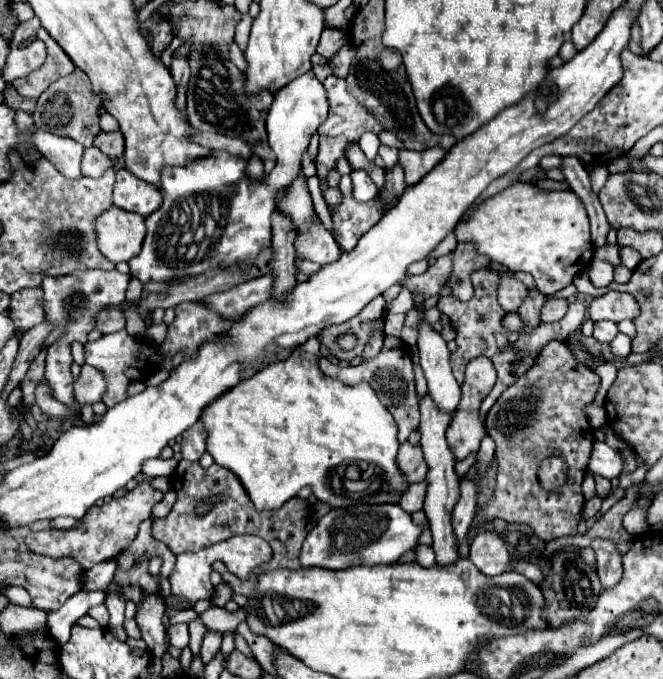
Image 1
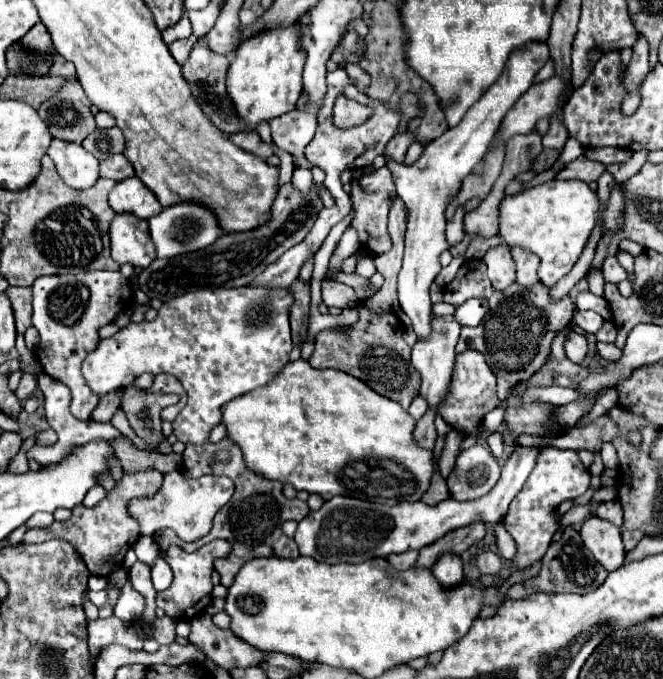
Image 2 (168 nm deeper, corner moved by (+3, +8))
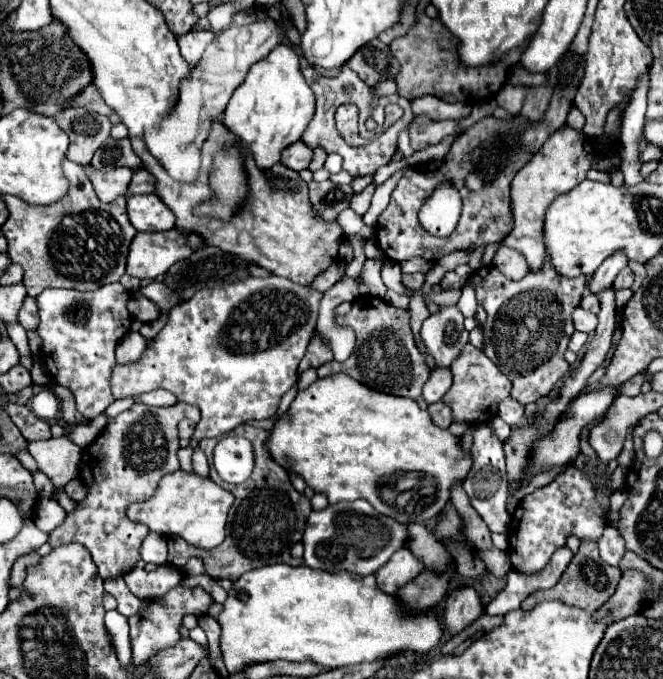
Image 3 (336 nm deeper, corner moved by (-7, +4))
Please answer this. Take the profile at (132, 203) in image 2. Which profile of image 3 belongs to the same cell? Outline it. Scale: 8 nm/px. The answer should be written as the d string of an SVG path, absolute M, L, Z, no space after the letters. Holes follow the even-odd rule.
M155 194L129 196L127 214L137 232L165 232L175 228L173 212Z

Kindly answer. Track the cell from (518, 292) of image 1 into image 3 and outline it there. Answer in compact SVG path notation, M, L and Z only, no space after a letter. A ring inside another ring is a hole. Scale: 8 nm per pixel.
M507 246L499 248L499 252L493 258L493 264L501 274L505 274L511 280L521 280L529 272L527 260L523 260L523 256L519 256L519 252L515 252Z

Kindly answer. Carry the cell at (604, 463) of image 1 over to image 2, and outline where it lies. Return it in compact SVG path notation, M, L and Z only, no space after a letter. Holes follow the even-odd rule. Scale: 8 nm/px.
M555 446L539 448L533 472L529 474L521 492L513 498L509 512L503 518L505 530L517 542L517 556L513 558L513 564L517 568L525 568L535 560L543 558L553 534L559 530L559 524L551 516L551 510L567 498L577 498L585 494L590 487L591 477L589 470L579 460L577 450L561 450Z

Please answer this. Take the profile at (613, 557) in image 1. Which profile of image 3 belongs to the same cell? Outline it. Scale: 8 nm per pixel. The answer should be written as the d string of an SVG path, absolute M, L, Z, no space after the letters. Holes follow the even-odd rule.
M607 526L601 540L599 540L599 550L601 550L601 558L605 564L617 566L619 560L625 554L625 540L621 538L621 534L617 532L615 526Z

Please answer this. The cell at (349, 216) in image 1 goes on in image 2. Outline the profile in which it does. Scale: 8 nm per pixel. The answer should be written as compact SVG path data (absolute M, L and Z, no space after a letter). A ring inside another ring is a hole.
M383 166L383 168L373 170L371 174L363 174L357 180L353 180L349 196L353 202L353 220L349 226L357 230L361 248L375 256L389 252L391 240L387 236L387 212L389 212L389 202L395 196L395 184L393 184L389 168Z

